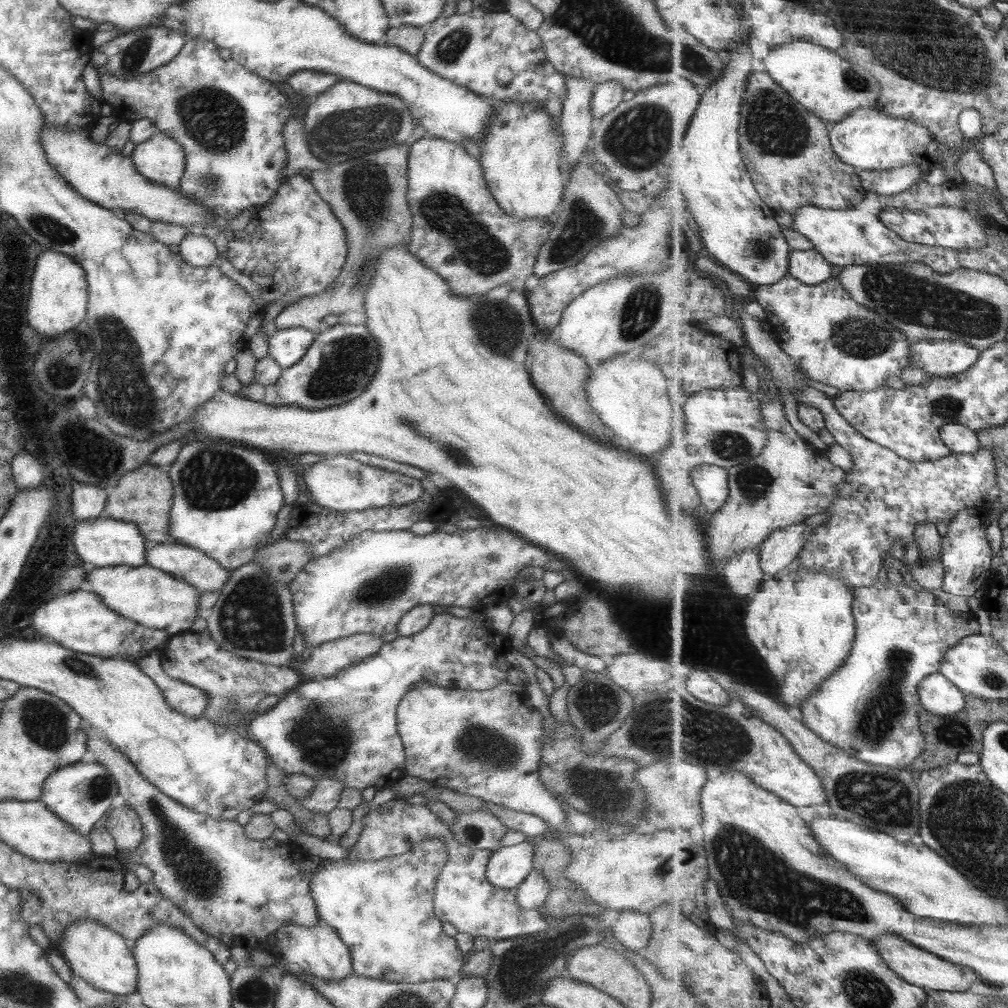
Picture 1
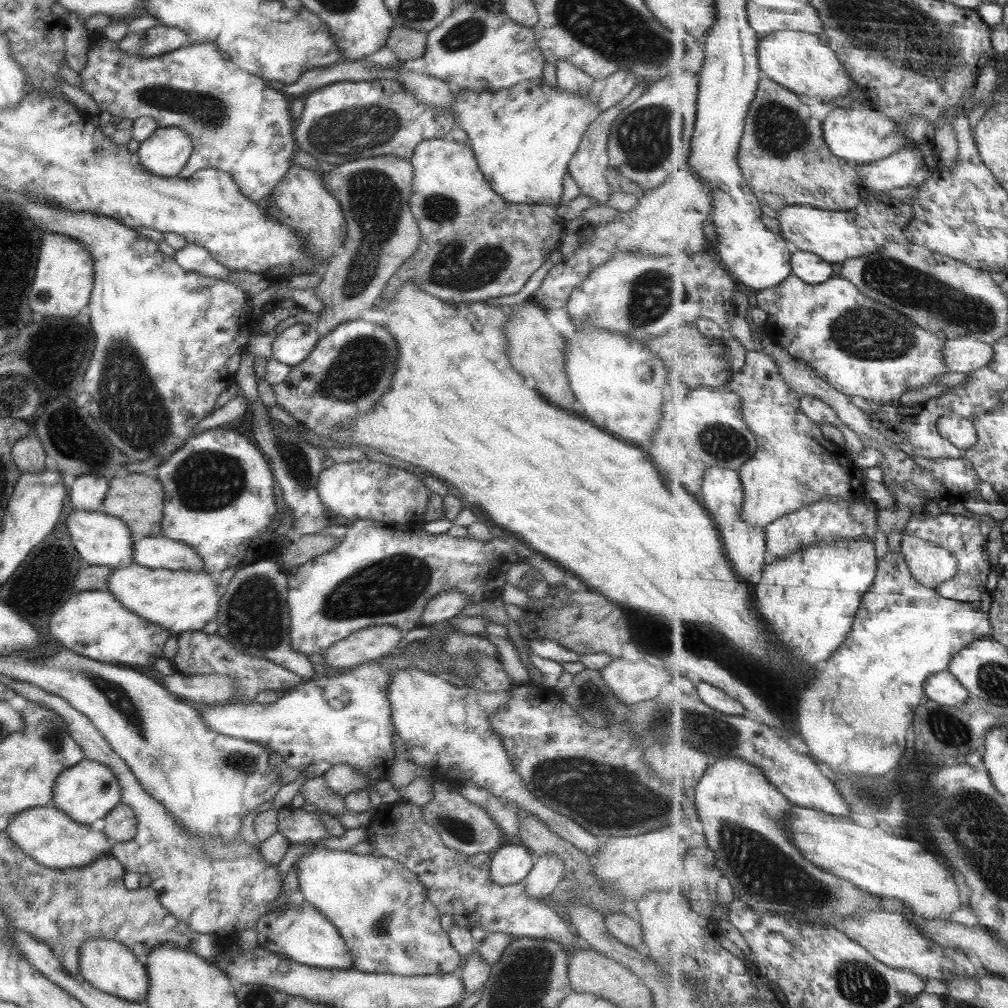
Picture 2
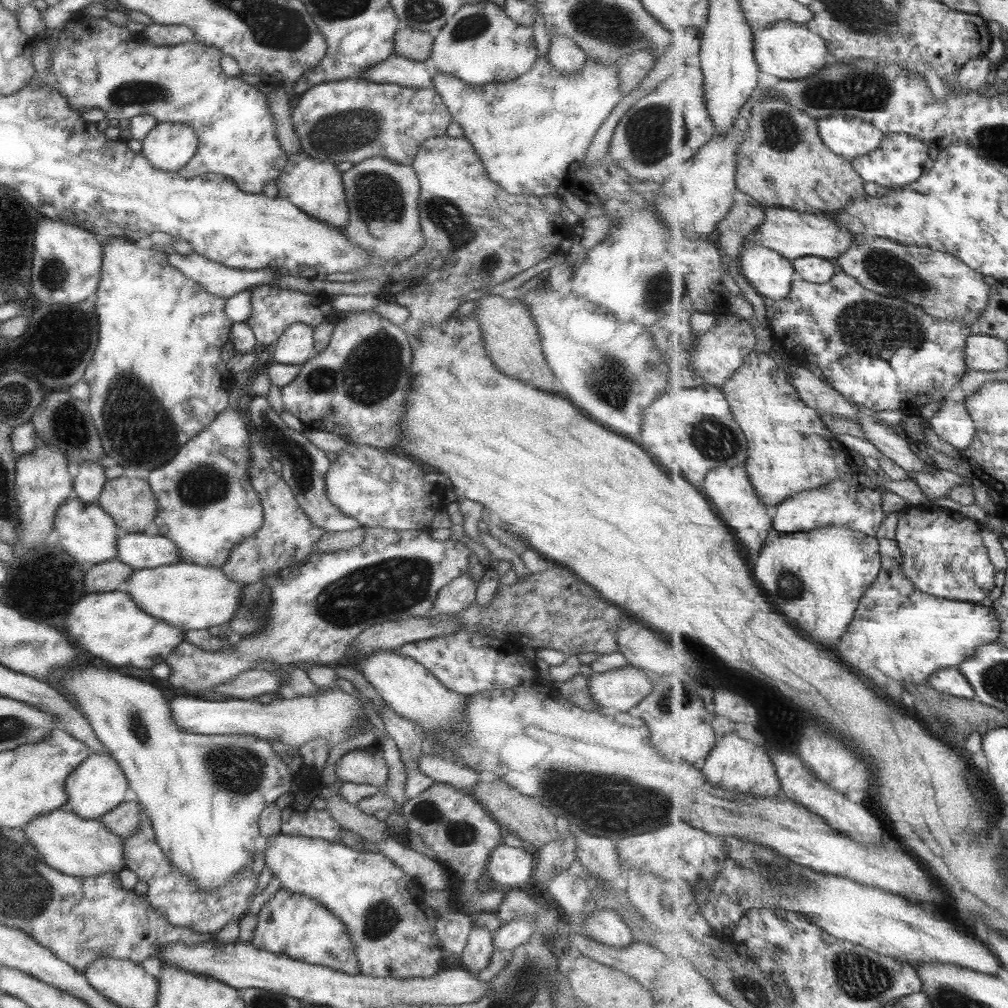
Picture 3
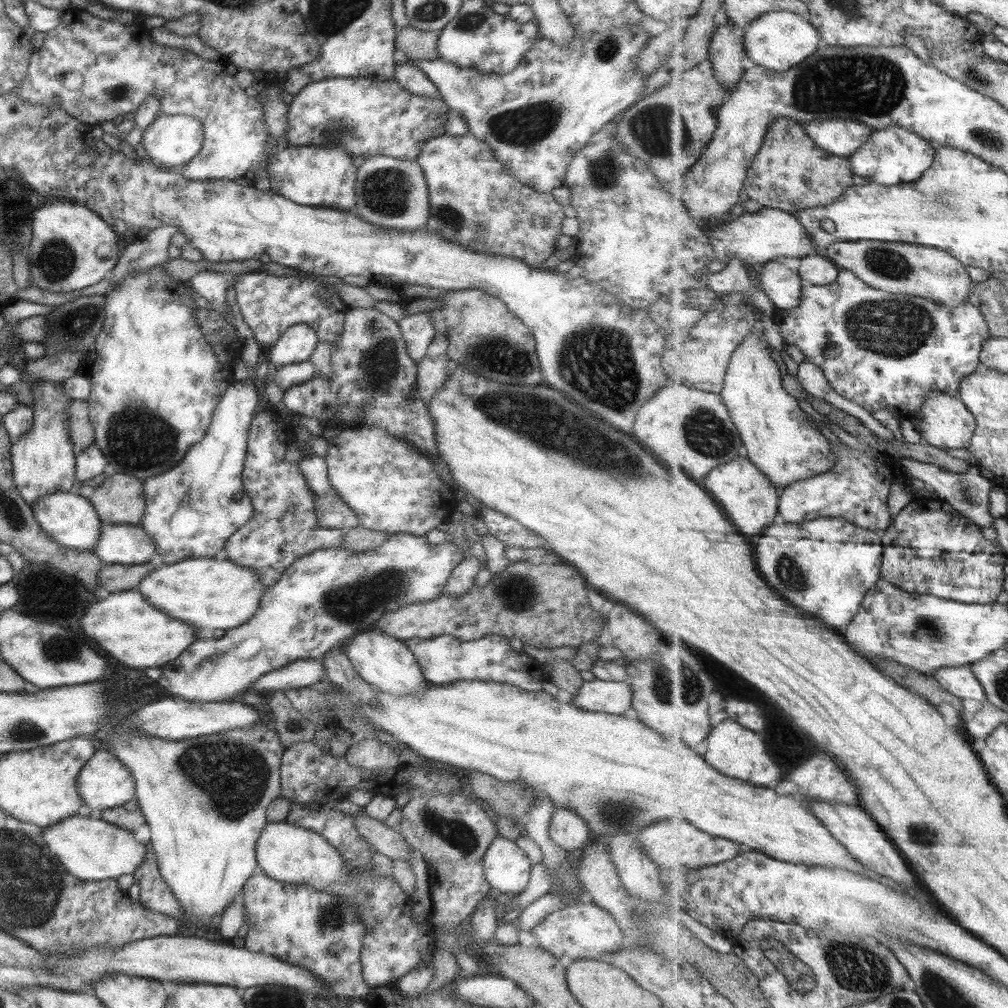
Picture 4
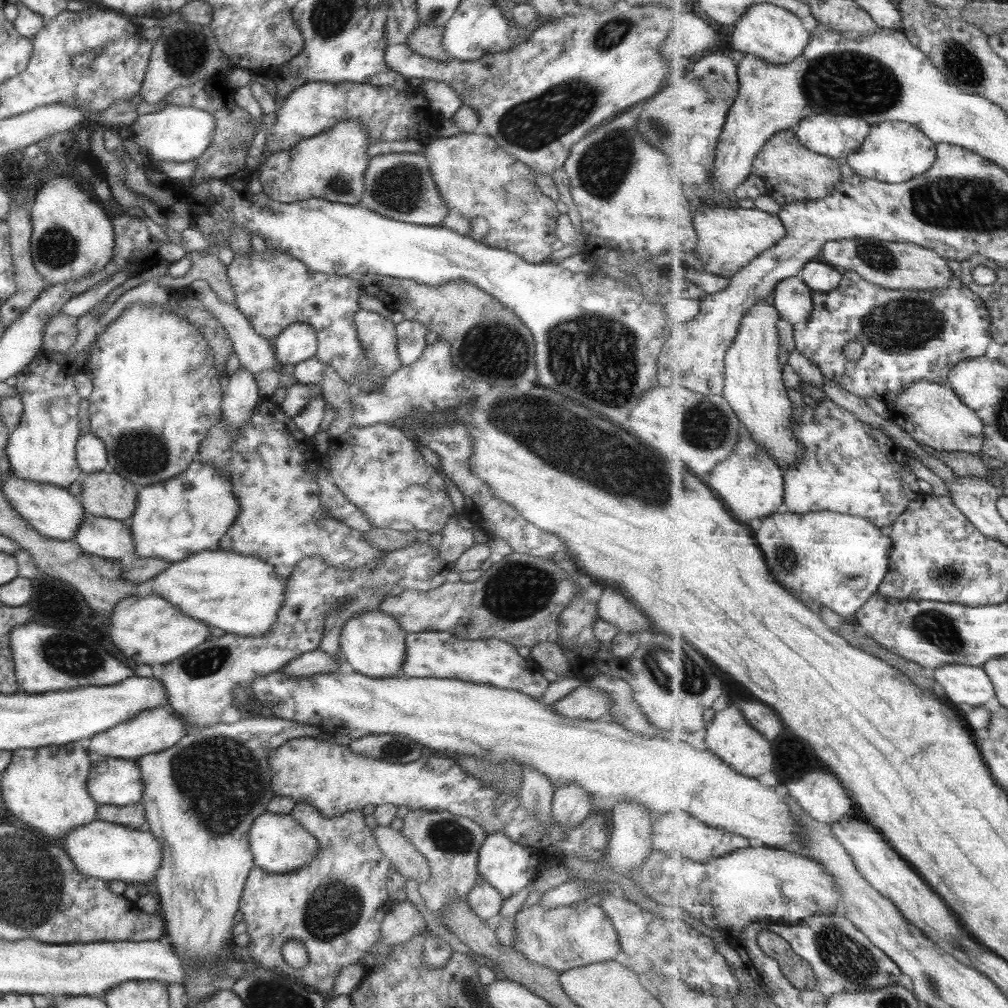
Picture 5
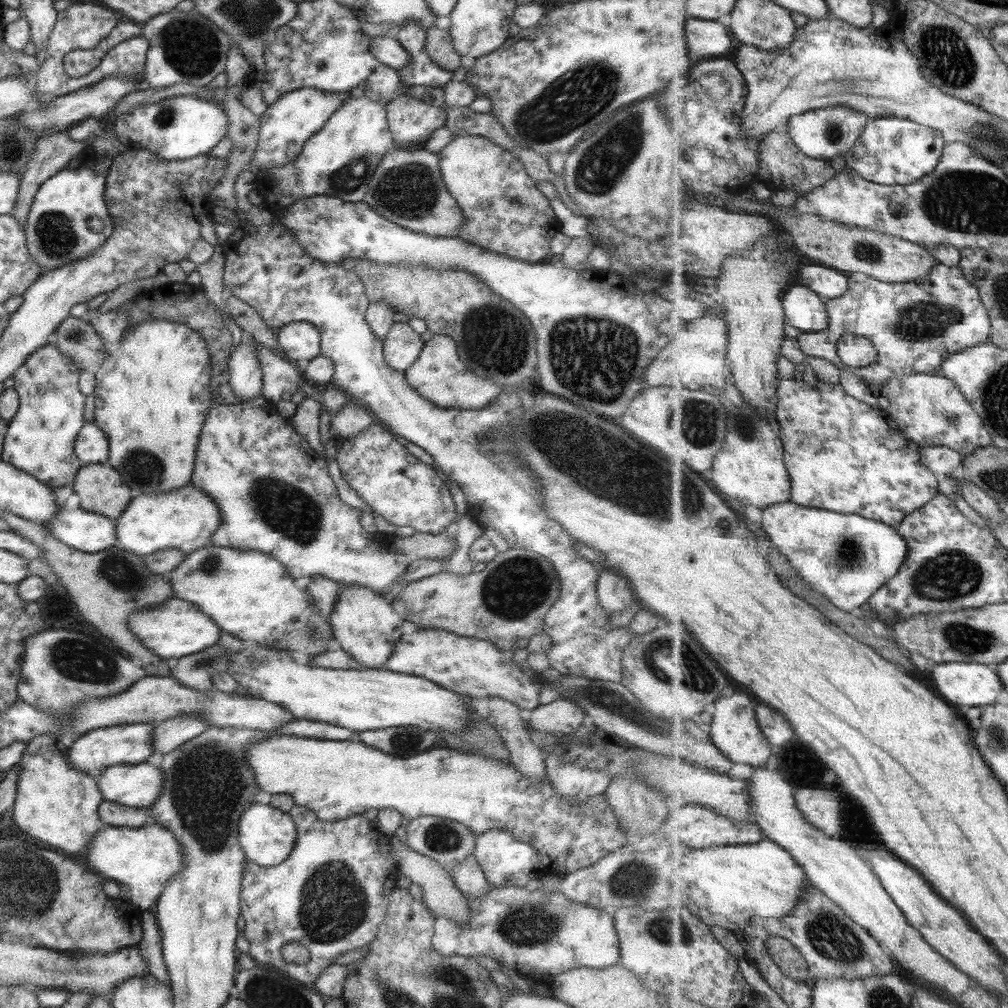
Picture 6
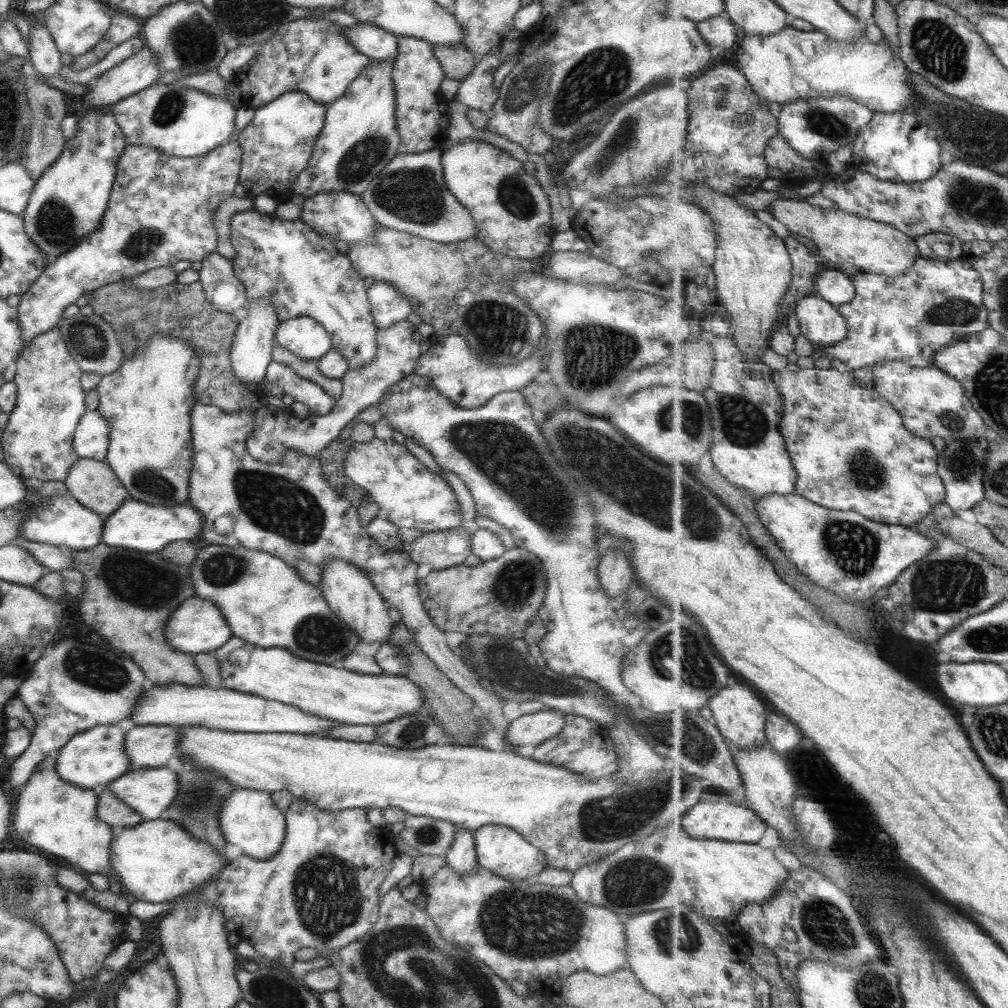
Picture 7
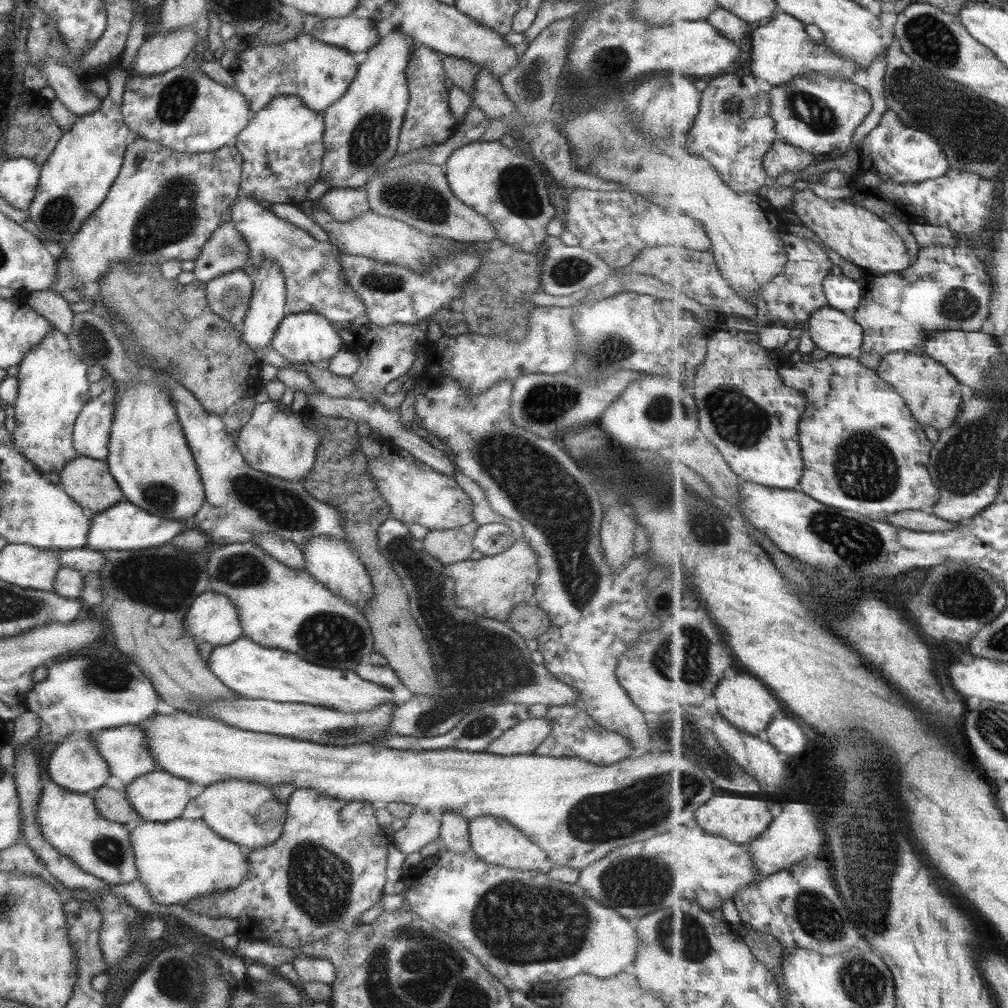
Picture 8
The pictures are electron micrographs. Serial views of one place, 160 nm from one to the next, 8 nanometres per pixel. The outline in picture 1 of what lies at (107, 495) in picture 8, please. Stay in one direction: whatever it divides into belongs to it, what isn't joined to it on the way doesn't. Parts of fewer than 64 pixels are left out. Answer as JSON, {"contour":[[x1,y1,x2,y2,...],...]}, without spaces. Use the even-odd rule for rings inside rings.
{"contour":[[143,464,118,478,98,518,133,523,148,544,171,544,175,542,168,533,171,503,172,485,165,468]]}

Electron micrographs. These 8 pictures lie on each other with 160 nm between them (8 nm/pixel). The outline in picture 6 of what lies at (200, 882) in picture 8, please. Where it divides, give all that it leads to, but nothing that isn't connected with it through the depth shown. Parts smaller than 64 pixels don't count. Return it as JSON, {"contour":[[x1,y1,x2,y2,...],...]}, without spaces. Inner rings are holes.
{"contour":[[155,823,140,827,103,825,97,834,93,834,93,840,87,844,82,856,96,875,127,886,128,902,140,912,146,911,157,901,169,877,183,868,183,854,177,839]]}

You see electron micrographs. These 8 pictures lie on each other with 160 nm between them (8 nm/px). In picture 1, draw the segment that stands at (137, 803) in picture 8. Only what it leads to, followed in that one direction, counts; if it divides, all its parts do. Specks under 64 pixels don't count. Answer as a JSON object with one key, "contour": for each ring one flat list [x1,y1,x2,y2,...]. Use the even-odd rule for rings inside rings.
{"contour":[[81,761,74,762,73,764,58,768,54,770,43,781,38,801,42,802,57,818,60,818,67,826,73,829,73,832,79,836,87,836,93,825,101,815,105,814,113,804,116,796,116,784,112,776,97,762,83,763]]}

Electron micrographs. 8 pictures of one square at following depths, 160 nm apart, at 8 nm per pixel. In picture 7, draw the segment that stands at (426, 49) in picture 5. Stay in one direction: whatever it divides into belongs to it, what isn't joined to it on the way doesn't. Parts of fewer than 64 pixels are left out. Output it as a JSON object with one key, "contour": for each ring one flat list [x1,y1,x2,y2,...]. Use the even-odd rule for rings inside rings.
{"contour":[[456,42,451,46,432,45,433,56,440,64,442,73,457,82,465,78,474,67,474,58,463,43]]}

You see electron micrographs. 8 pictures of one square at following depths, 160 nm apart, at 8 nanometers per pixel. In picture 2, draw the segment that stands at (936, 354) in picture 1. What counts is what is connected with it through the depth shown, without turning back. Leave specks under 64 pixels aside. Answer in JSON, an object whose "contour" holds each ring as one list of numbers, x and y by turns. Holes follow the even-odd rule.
{"contour":[[975,336,947,339,943,347,945,365,952,372,975,373,993,362,995,349]]}

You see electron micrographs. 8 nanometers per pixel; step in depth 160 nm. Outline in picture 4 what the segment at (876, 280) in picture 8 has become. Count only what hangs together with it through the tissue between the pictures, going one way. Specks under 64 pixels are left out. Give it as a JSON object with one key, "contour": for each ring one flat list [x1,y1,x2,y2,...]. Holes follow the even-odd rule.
{"contour":[[842,269,838,279,833,284,827,286,817,286,805,280,802,283,801,302,798,308,780,309,777,307,774,315,774,321,780,327,780,334,783,336,785,344,792,344,798,347,808,362,819,366,823,370,828,382,836,392,864,406,871,413,877,412,877,410,889,410,897,418,903,418,905,415,909,417,909,414,915,413,915,410,919,410,925,404,926,398,929,395,933,395,933,393,935,395,947,394,959,396,961,381,965,377,969,377,969,374,975,373,977,366,979,366,977,363,981,363,981,352,983,352,984,342,991,337,985,315,969,300,959,306,945,306,919,296,891,294,869,286,868,283,863,282,853,271,845,269]]}

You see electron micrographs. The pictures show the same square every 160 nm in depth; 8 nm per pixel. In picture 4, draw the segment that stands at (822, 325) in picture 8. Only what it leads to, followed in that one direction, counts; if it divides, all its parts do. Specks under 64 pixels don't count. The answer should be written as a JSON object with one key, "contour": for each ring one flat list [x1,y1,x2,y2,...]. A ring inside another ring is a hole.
{"contour":[[781,261,764,264,760,270,760,288,780,309,792,309,801,302,803,279,799,271]]}

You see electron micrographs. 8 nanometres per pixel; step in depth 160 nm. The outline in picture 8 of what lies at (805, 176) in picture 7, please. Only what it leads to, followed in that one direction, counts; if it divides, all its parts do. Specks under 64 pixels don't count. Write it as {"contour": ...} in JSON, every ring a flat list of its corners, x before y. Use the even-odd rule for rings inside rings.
{"contour":[[780,139,775,142,772,150,769,150,764,158,765,168,772,180,787,172,805,170,813,162,815,162,815,155,811,152]]}

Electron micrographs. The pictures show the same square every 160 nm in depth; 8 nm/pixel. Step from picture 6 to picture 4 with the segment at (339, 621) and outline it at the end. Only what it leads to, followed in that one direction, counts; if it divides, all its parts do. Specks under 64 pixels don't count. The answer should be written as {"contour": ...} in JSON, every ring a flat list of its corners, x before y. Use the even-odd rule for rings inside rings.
{"contour":[[371,627,351,637,343,649,344,655,349,659,355,672,368,685,383,694,405,696,426,690,426,681,424,681,419,665,415,662,411,651,404,645,404,641,387,637]]}

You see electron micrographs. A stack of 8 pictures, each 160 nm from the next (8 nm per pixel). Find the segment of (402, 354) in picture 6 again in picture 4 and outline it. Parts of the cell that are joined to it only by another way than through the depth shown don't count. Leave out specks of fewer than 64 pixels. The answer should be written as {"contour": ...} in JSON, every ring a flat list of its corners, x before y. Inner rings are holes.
{"contour":[[425,311,411,313,401,317,396,323,401,340,405,343,405,352,411,360,419,362,436,333,431,317]]}

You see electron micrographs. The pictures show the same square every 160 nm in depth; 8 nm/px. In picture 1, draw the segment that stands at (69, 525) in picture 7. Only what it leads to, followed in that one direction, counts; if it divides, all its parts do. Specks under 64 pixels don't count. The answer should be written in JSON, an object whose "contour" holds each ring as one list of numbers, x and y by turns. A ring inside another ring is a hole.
{"contour":[[176,542,148,544,145,558,147,566,189,583,199,594,219,590,230,575,230,571,212,558]]}

